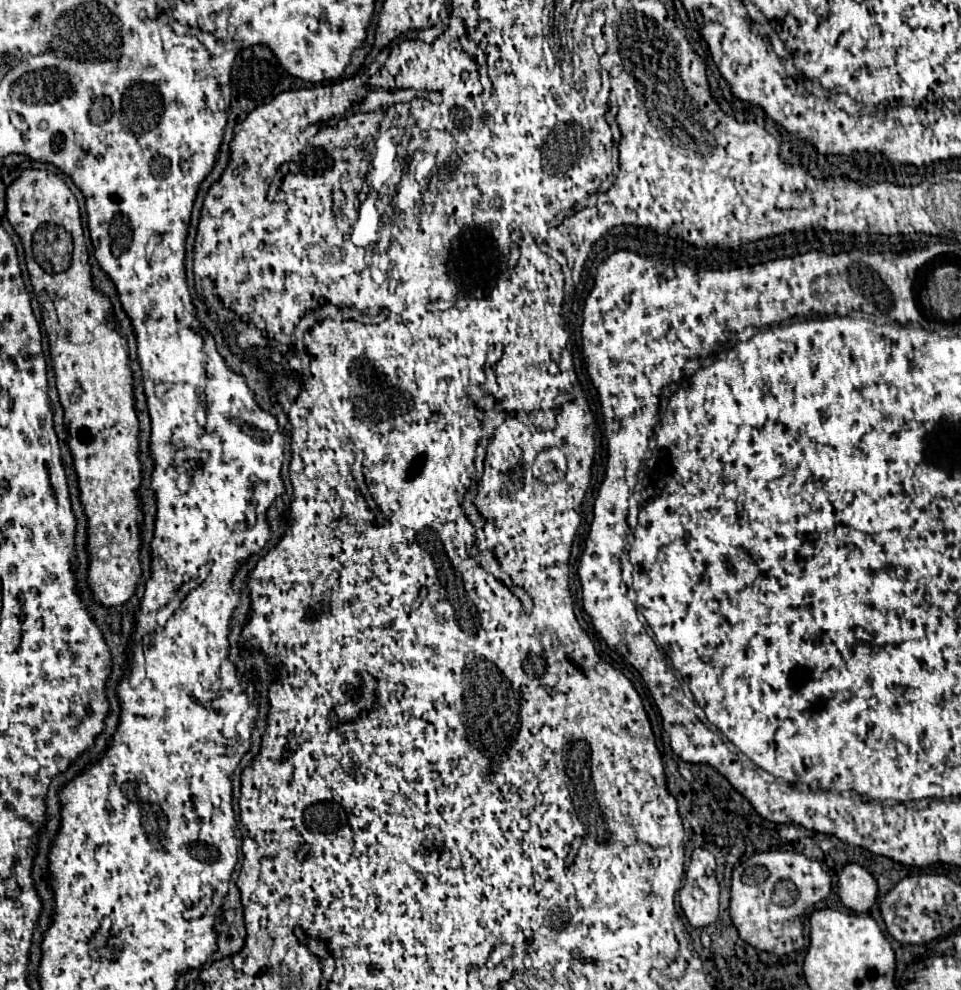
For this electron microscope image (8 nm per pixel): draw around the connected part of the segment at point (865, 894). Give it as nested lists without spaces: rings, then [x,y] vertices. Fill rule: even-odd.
[[[847,864],[839,876],[839,898],[853,912],[867,912],[877,900],[877,880],[859,864]]]

